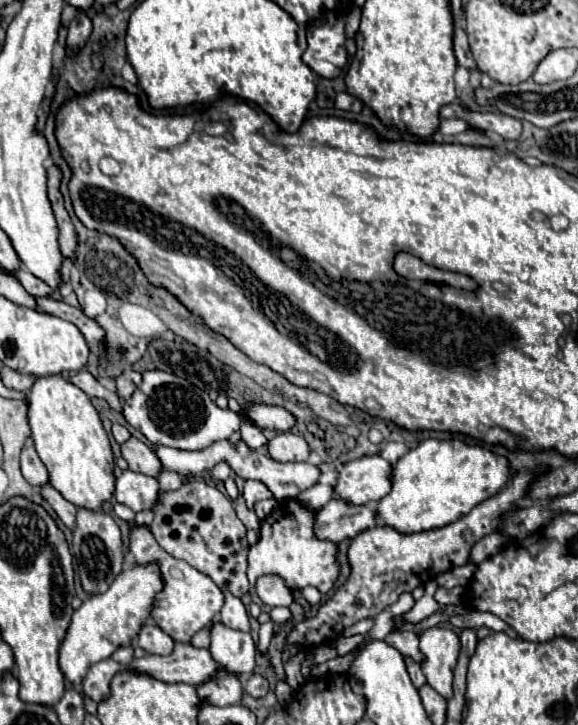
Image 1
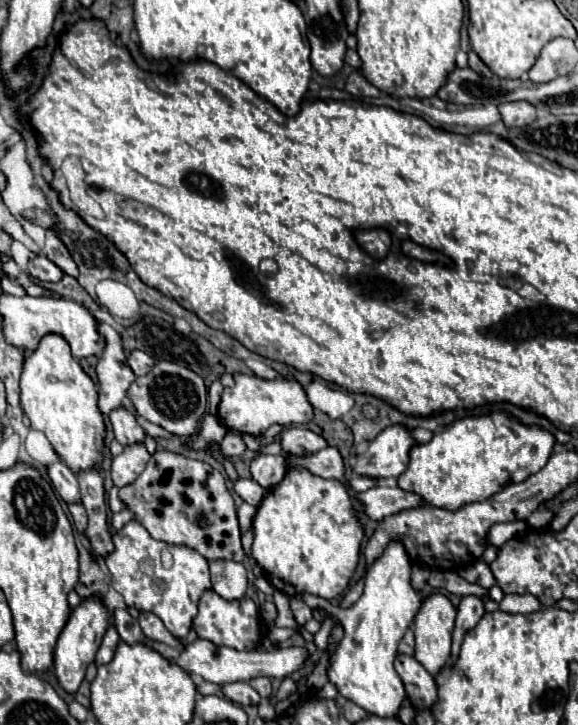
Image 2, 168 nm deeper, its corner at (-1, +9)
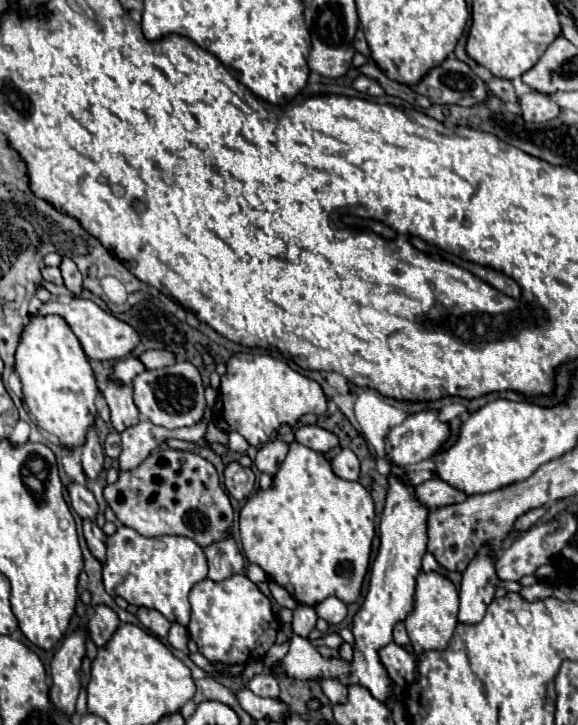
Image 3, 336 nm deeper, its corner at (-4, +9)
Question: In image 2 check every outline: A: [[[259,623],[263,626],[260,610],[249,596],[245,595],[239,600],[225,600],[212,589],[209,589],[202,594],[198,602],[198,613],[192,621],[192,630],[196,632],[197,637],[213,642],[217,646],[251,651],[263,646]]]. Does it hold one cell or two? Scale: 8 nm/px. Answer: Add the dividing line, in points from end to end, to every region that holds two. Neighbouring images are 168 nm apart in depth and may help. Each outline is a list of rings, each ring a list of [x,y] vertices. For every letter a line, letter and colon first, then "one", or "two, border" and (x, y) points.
A: one

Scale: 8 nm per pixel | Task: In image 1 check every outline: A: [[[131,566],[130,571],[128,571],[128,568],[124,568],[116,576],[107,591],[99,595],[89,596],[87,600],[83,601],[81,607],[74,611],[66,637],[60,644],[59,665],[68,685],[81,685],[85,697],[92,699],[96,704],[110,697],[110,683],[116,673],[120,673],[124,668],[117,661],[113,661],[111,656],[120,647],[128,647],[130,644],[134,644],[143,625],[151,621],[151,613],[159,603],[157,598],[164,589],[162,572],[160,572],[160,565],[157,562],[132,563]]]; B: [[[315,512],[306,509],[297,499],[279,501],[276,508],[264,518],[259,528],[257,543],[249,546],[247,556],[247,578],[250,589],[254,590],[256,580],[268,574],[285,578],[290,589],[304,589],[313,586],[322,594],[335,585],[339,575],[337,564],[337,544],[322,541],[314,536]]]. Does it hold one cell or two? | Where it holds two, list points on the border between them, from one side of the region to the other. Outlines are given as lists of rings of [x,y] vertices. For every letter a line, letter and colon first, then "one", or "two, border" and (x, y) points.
A: two, border (110, 658), (103, 658), (93, 663), (88, 668), (81, 684)
B: one

